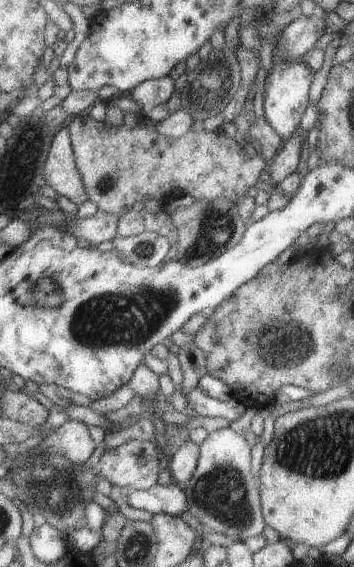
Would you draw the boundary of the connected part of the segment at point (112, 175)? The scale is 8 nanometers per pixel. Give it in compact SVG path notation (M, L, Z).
M84 114L69 123L75 167L88 201L97 205L99 212L121 215L135 202L154 199L164 205L187 194L197 201L227 199L236 203L270 164L259 151L248 150L239 137L225 137L217 131L189 131L183 137L165 137L147 115L138 120L132 128L123 124L113 127Z

